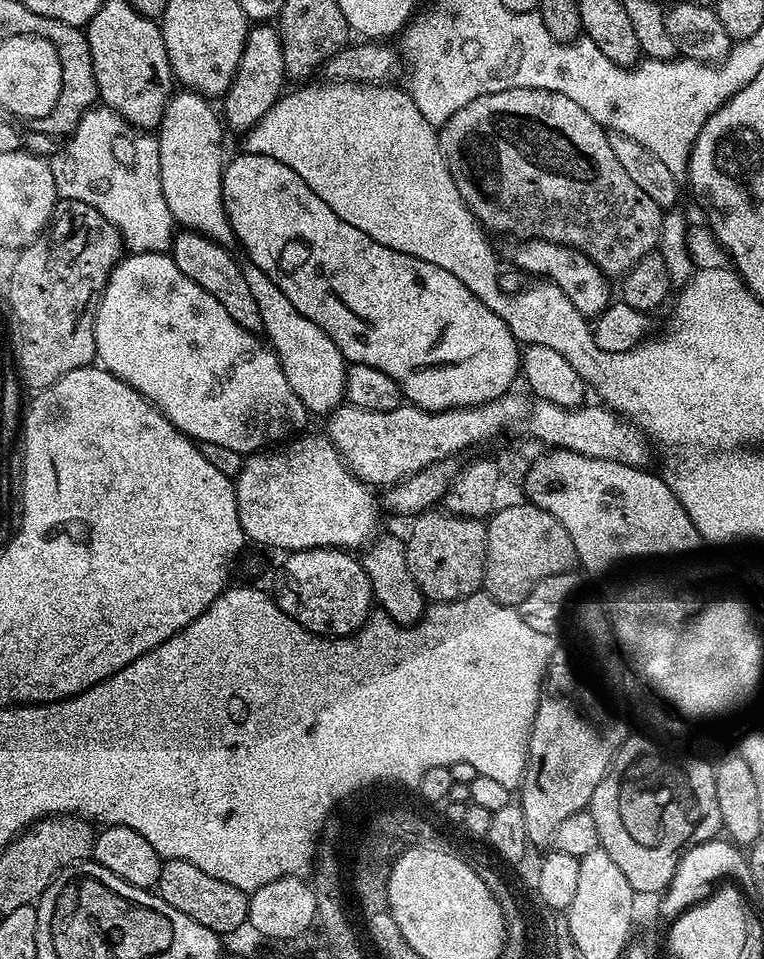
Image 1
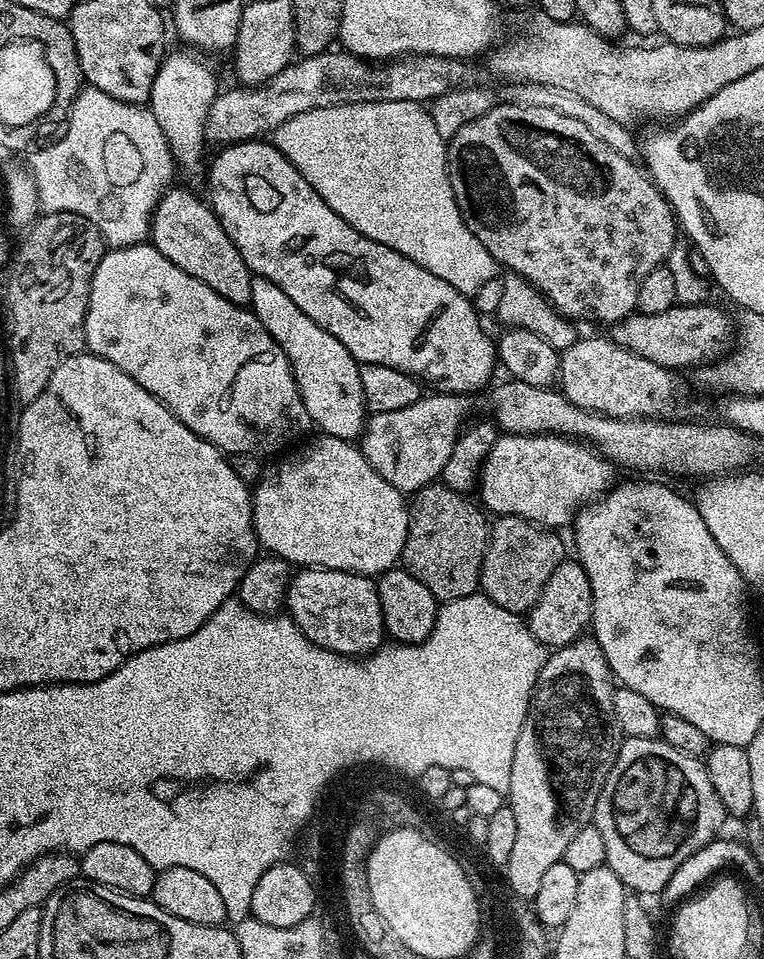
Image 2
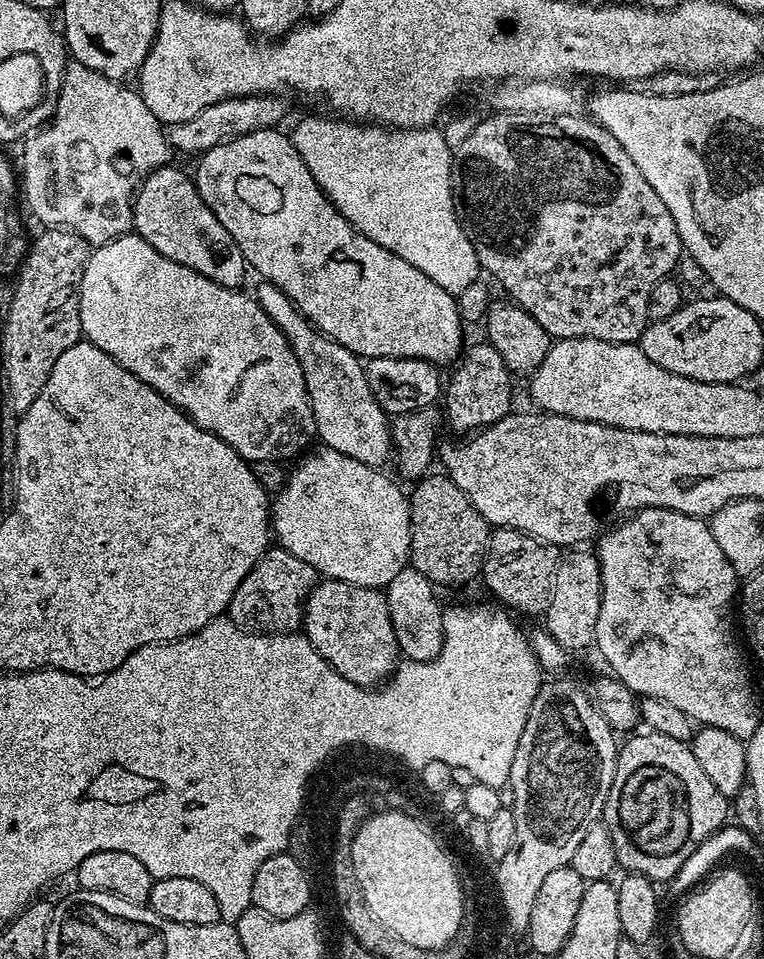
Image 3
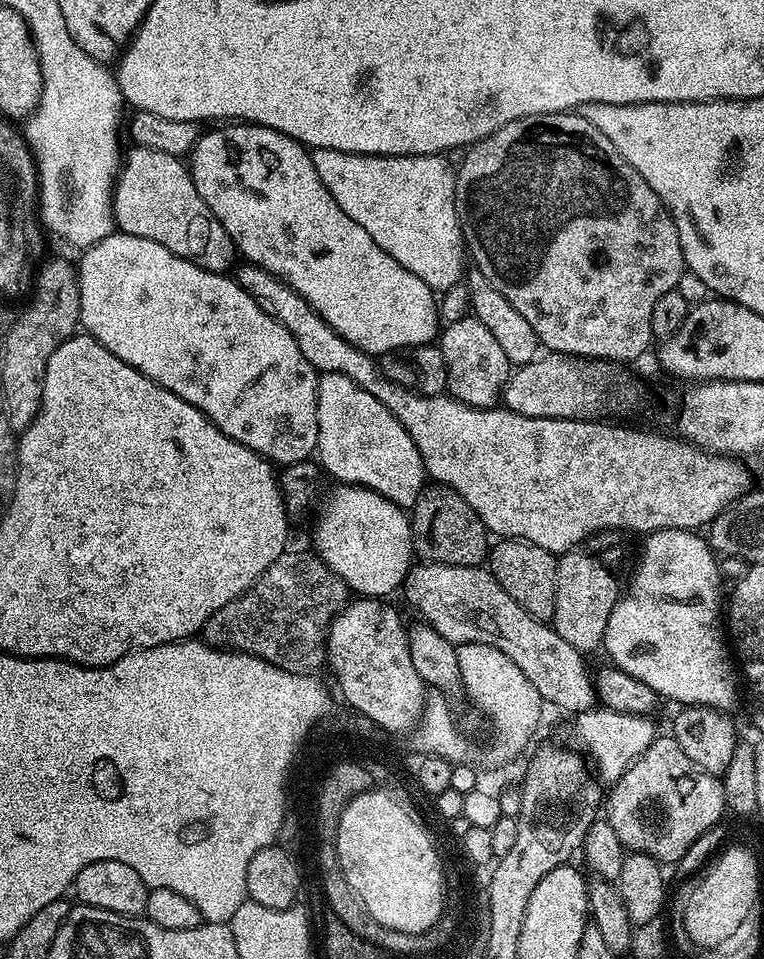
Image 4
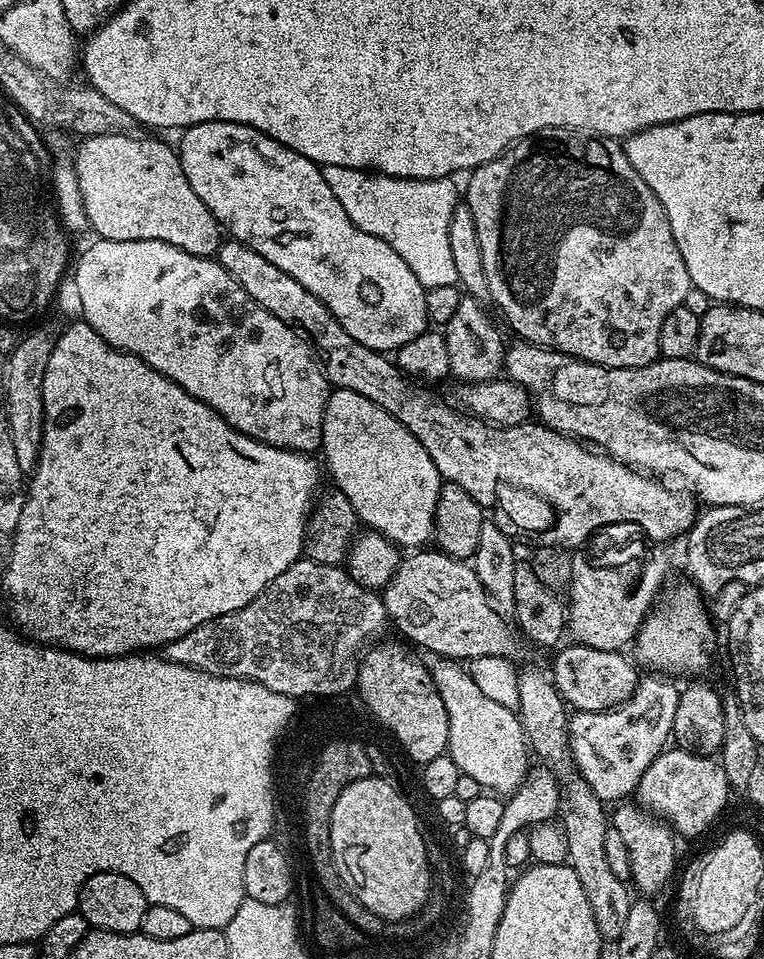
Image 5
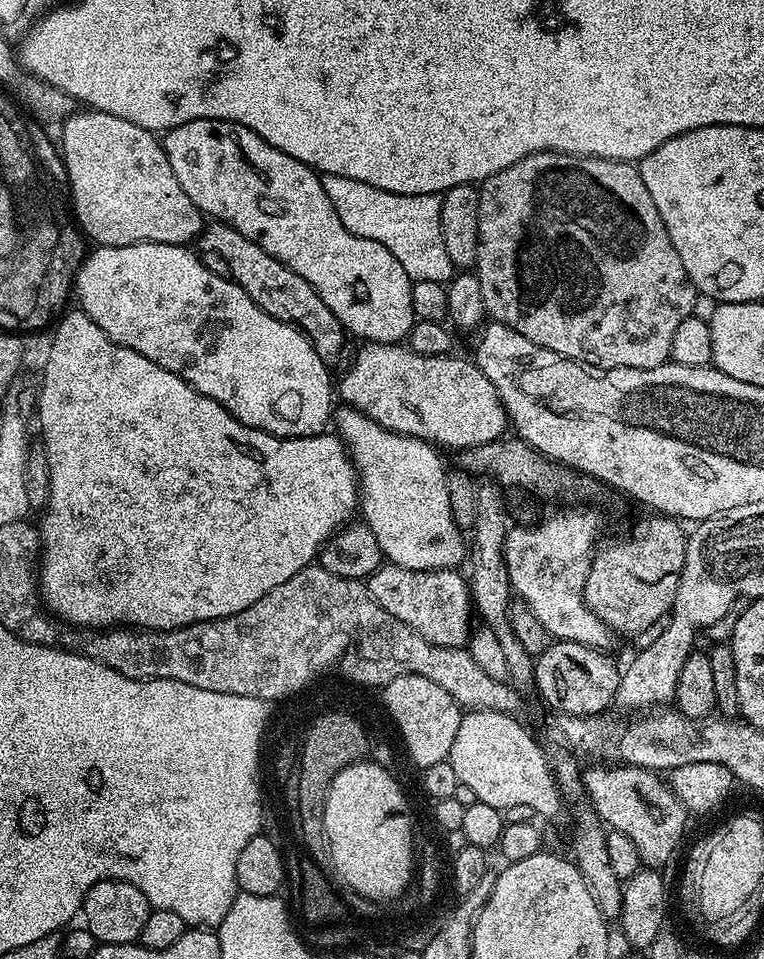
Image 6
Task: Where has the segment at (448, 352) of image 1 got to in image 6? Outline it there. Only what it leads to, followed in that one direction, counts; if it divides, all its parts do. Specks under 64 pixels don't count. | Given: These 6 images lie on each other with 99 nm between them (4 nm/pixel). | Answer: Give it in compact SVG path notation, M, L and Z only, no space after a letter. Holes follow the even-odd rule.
M191 120L177 128L169 128L167 132L163 133L162 143L166 158L170 158L174 178L178 178L182 190L186 190L190 202L194 202L194 206L198 206L200 213L213 221L230 225L234 230L238 230L238 234L250 238L250 242L260 244L266 254L278 258L278 262L282 262L286 266L290 266L290 270L294 270L294 274L302 274L302 278L306 278L306 282L310 282L310 286L314 286L318 298L322 298L322 302L326 302L326 306L330 306L334 318L338 318L345 333L352 335L353 332L358 338L357 341L374 344L398 344L407 341L408 335L412 333L412 328L417 322L412 301L414 281L406 274L406 270L402 270L398 258L394 258L394 254L390 254L390 250L386 250L386 246L382 246L382 242L374 242L370 238L350 234L350 230L346 230L346 226L342 226L342 218L338 218L338 210L334 210L334 202L330 202L330 198L326 195L326 190L322 186L316 169L307 168L302 162L290 158L290 154L270 146L262 137L254 134L254 130L229 120Z

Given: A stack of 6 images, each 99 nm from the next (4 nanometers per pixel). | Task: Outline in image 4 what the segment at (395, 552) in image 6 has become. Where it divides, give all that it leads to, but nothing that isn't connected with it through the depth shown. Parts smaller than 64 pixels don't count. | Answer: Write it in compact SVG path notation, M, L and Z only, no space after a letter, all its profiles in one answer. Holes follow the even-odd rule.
M341 372L323 373L317 379L316 389L318 390L318 442L315 455L318 457L320 468L327 475L329 472L334 478L333 481L369 488L382 494L400 508L411 509L426 487L426 473L422 454L418 454L418 446L414 446L414 438L406 434L402 422L398 422L398 418L394 418L392 411L382 406L382 402L378 402L374 394L362 390L362 386L354 382L354 378L346 378L346 374Z

